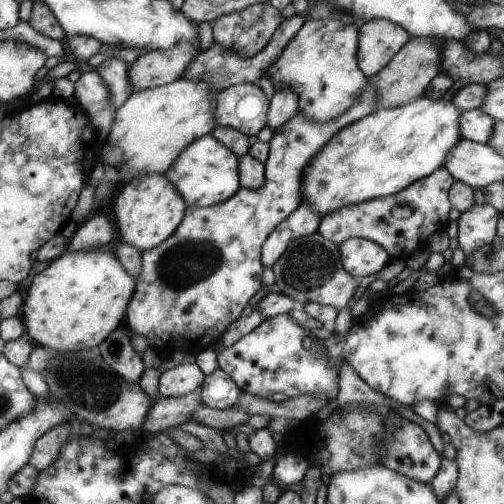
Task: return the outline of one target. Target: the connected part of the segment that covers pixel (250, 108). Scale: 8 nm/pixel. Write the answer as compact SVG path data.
M236 84L216 94L217 127L228 126L250 137L267 126L270 102L258 84Z

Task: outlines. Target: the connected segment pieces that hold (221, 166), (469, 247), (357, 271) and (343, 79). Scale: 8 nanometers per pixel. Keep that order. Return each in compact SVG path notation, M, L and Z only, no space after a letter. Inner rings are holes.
M211 133L196 139L195 143L180 153L179 158L165 174L189 206L211 207L224 203L241 189L239 157Z
M488 203L462 212L458 218L458 243L459 248L466 256L470 256L474 250L490 244L497 236L497 223L500 212L496 211Z
M359 237L344 240L339 252L343 268L356 280L377 274L391 261L391 254L382 245Z
M310 18L288 42L279 60L265 73L274 89L290 86L298 94L300 112L318 122L342 116L364 92L367 76L359 68L359 30L340 18Z

